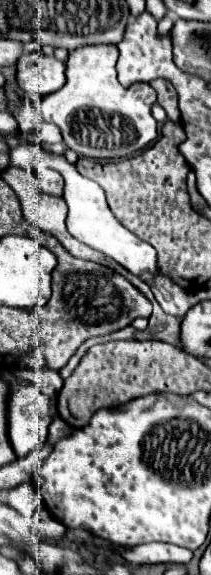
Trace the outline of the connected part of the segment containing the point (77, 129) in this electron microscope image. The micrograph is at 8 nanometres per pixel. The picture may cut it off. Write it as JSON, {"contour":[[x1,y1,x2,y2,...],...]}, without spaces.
{"contour":[[80,46,68,54,66,84,42,98,42,118,54,122,66,146,78,156,116,160,146,148,158,136,158,122,152,116,156,92,150,84,136,82,124,88,116,78,116,46]]}

